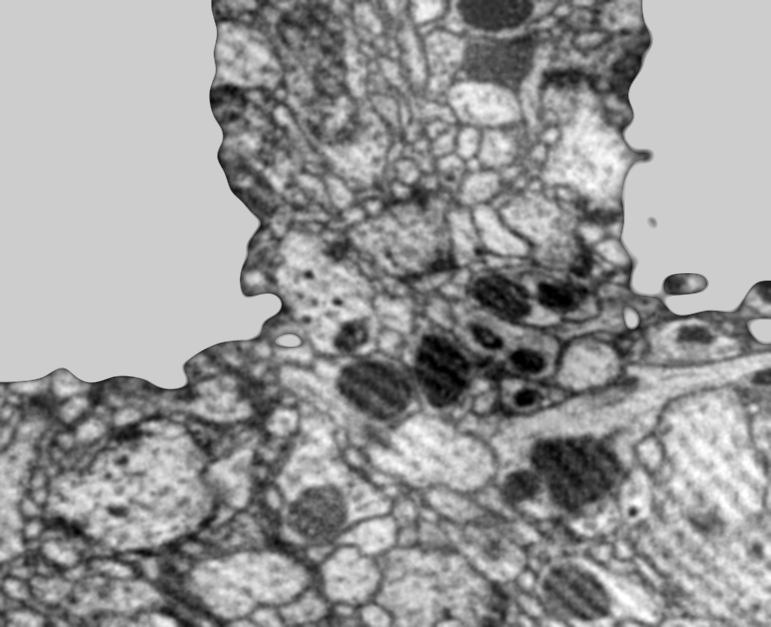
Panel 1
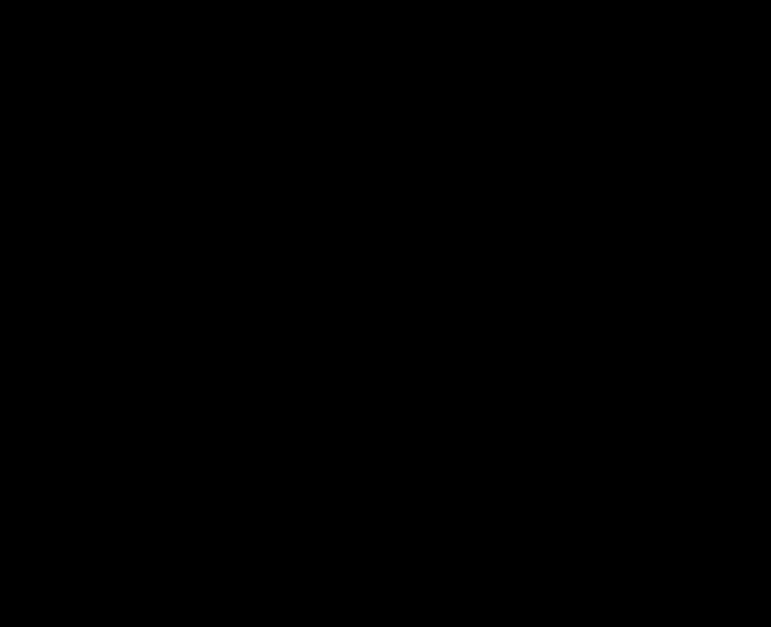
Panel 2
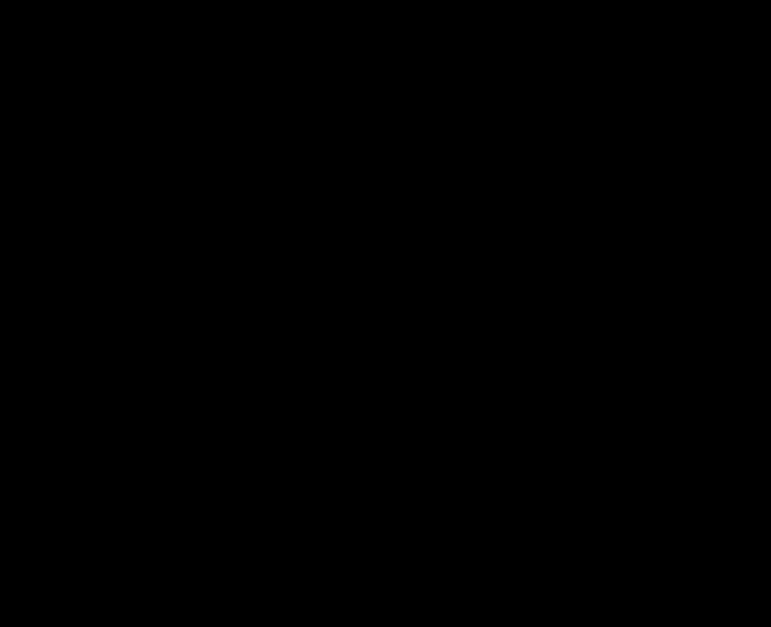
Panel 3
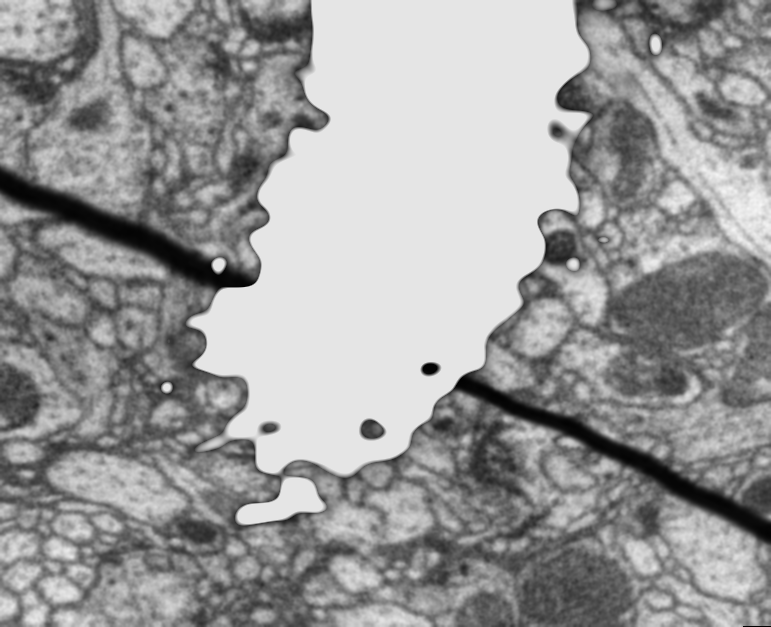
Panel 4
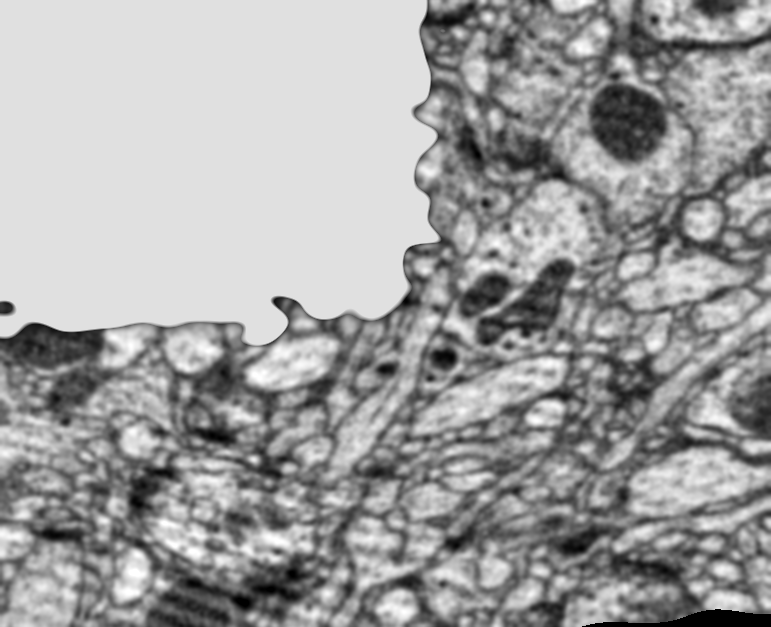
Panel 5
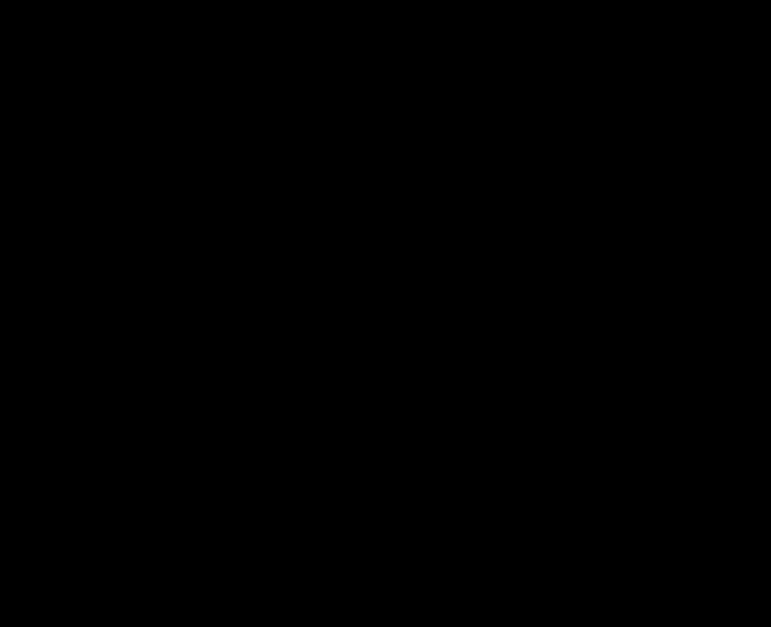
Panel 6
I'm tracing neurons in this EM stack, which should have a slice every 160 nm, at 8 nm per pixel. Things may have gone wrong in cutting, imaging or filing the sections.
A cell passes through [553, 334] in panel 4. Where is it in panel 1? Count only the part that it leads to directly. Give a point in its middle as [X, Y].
[588, 363]

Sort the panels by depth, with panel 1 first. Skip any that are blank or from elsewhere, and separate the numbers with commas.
1, 4, 5

